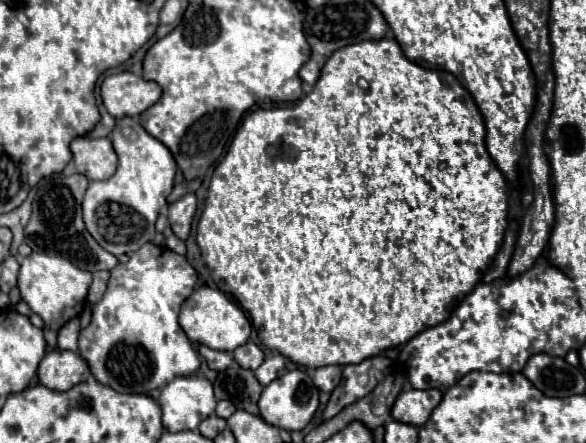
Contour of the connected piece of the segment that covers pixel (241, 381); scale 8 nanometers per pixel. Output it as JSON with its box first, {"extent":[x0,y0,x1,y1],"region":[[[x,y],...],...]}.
{"extent":[215,362,263,414],"region":[[[237,362],[231,364],[225,372],[219,372],[215,380],[215,396],[217,400],[229,400],[239,410],[245,410],[249,414],[257,414],[257,400],[261,396],[263,386],[257,382],[255,374],[251,370],[245,370],[237,366]]]}

